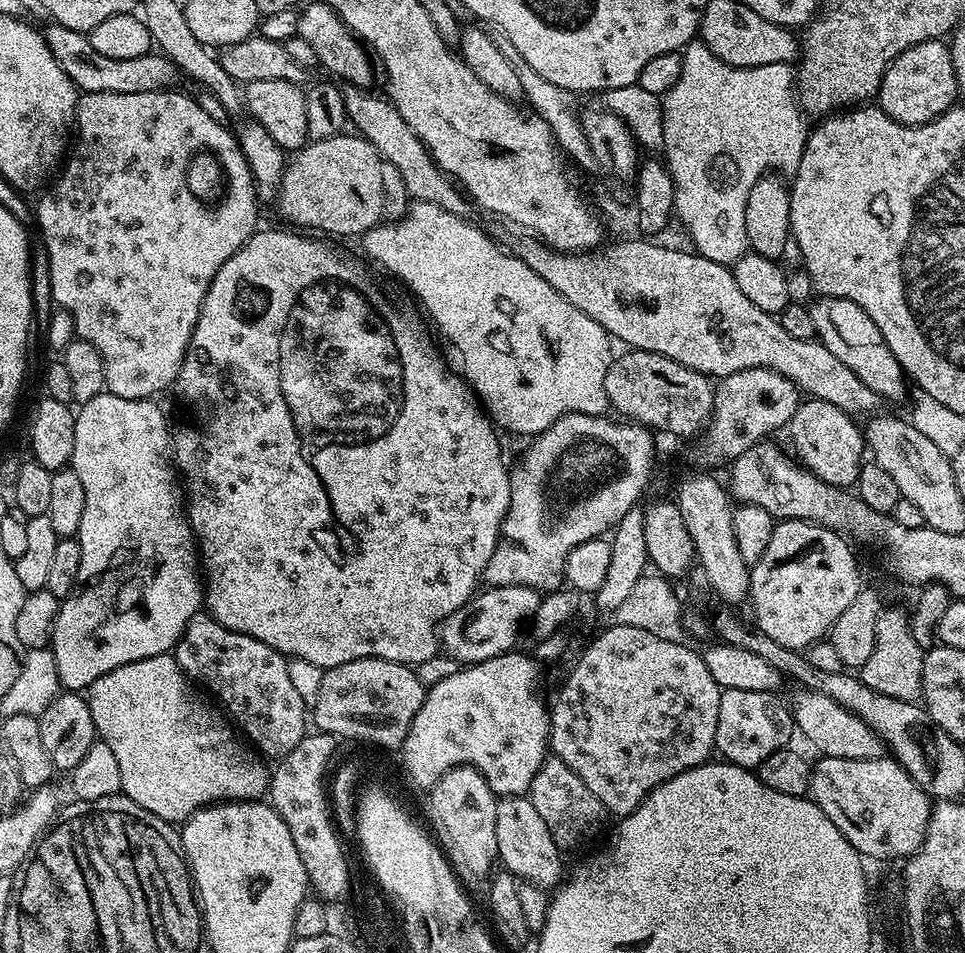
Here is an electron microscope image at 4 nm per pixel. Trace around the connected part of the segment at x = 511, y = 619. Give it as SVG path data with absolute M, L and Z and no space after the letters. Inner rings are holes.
M525 584L485 587L440 625L440 647L460 666L481 664L503 652L513 651L517 647L520 627L523 624L525 627L526 622L535 616L541 599L541 593Z

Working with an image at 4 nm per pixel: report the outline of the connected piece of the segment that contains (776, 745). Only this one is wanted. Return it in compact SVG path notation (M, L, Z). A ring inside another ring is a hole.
M723 690L718 702L718 730L716 731L715 751L721 752L723 759L729 764L737 764L740 768L755 770L774 750L789 747L793 743L794 721L789 705L779 700L776 692L759 692L758 690Z

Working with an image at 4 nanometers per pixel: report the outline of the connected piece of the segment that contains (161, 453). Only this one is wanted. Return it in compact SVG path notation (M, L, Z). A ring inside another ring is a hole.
M107 390L90 398L90 402L79 405L74 426L74 454L71 467L82 478L82 486L86 490L86 510L82 510L82 526L78 539L82 546L82 566L78 566L78 578L69 596L60 601L58 618L54 622L50 651L54 654L54 662L58 666L60 687L64 690L87 690L102 674L110 674L110 670L118 670L118 666L126 666L130 662L142 662L142 658L169 655L175 649L181 634L189 622L201 611L206 592L202 587L202 564L198 559L198 541L188 523L186 515L186 496L178 479L178 469L170 451L170 428L162 409L156 405L155 399L131 400L118 398Z

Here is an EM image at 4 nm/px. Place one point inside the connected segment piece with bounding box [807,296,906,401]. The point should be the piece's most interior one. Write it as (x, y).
(849, 333)

